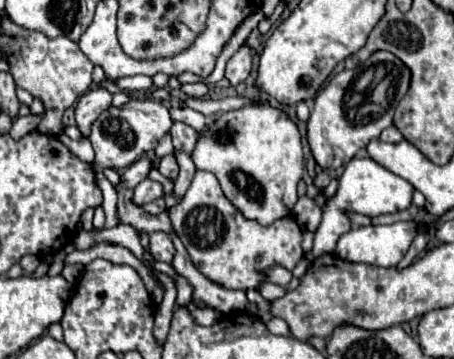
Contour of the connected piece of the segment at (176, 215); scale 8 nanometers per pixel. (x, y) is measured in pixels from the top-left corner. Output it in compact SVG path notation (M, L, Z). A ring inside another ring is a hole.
M196 170L182 200L170 208L170 218L174 232L180 236L192 258L192 264L200 274L222 288L244 292L258 290L266 282L266 272L272 266L294 270L294 266L304 258L300 248L302 230L292 216L278 218L270 226L248 220L228 198L224 198L220 182L212 172Z

